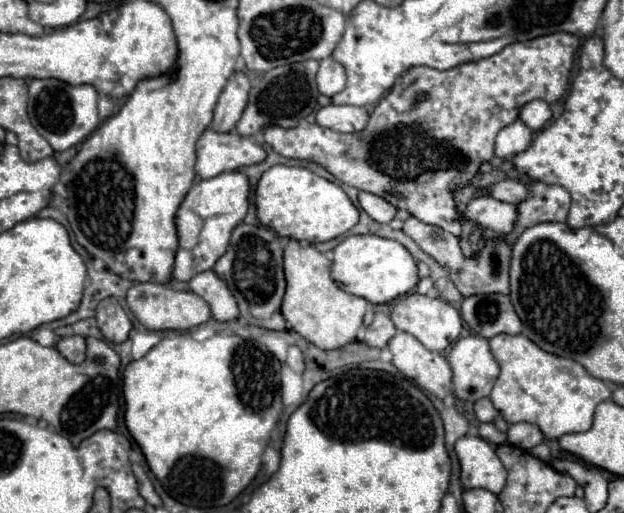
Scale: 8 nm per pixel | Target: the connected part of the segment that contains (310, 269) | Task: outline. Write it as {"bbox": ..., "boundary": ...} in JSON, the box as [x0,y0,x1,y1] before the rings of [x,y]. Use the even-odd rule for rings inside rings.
{"bbox":[281,240,369,350],"boundary":[[[289,240],[285,248],[287,290],[281,312],[295,332],[299,332],[305,340],[321,350],[333,350],[353,342],[369,306],[367,300],[341,290],[335,280],[331,280],[329,272],[331,260],[325,254],[321,254],[311,244],[299,244],[297,240]]]}

